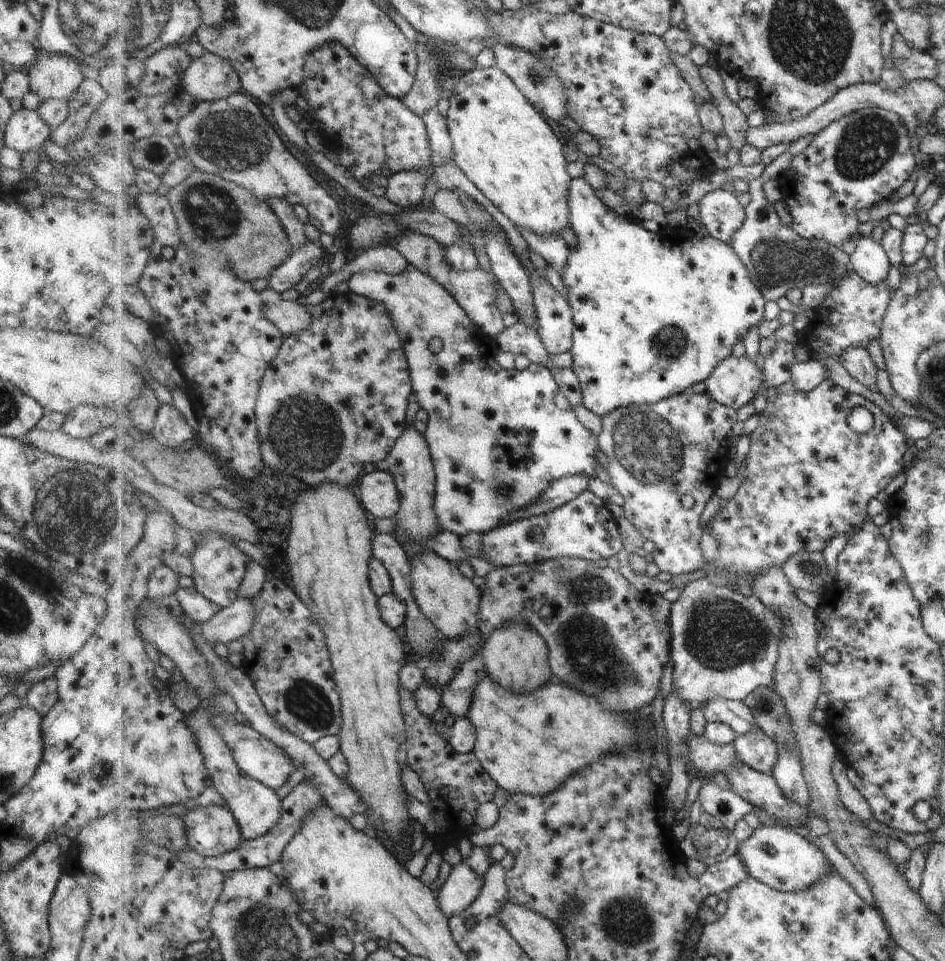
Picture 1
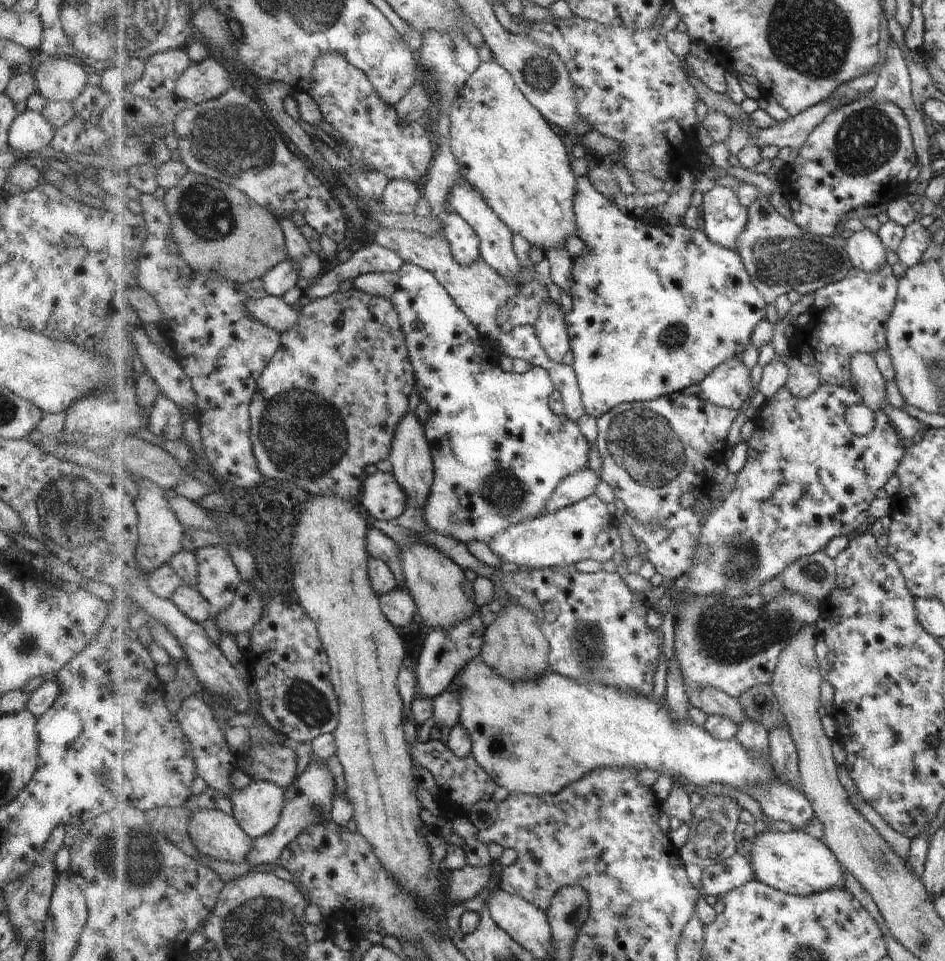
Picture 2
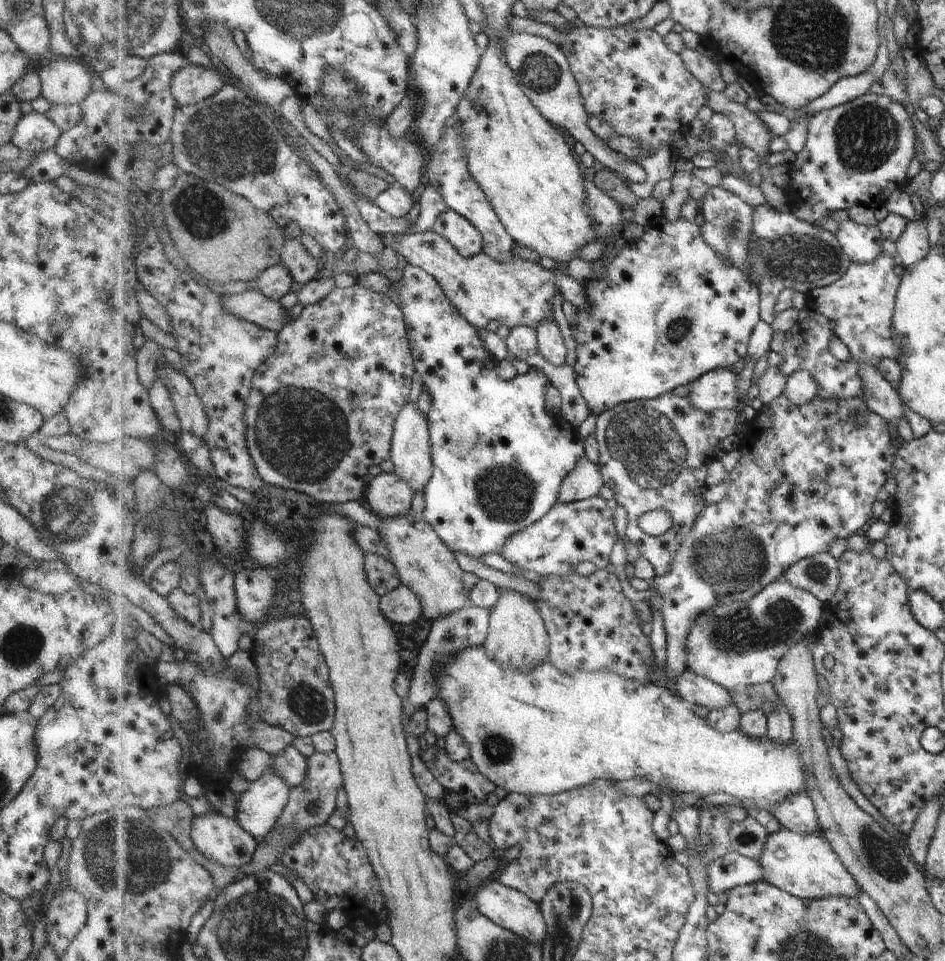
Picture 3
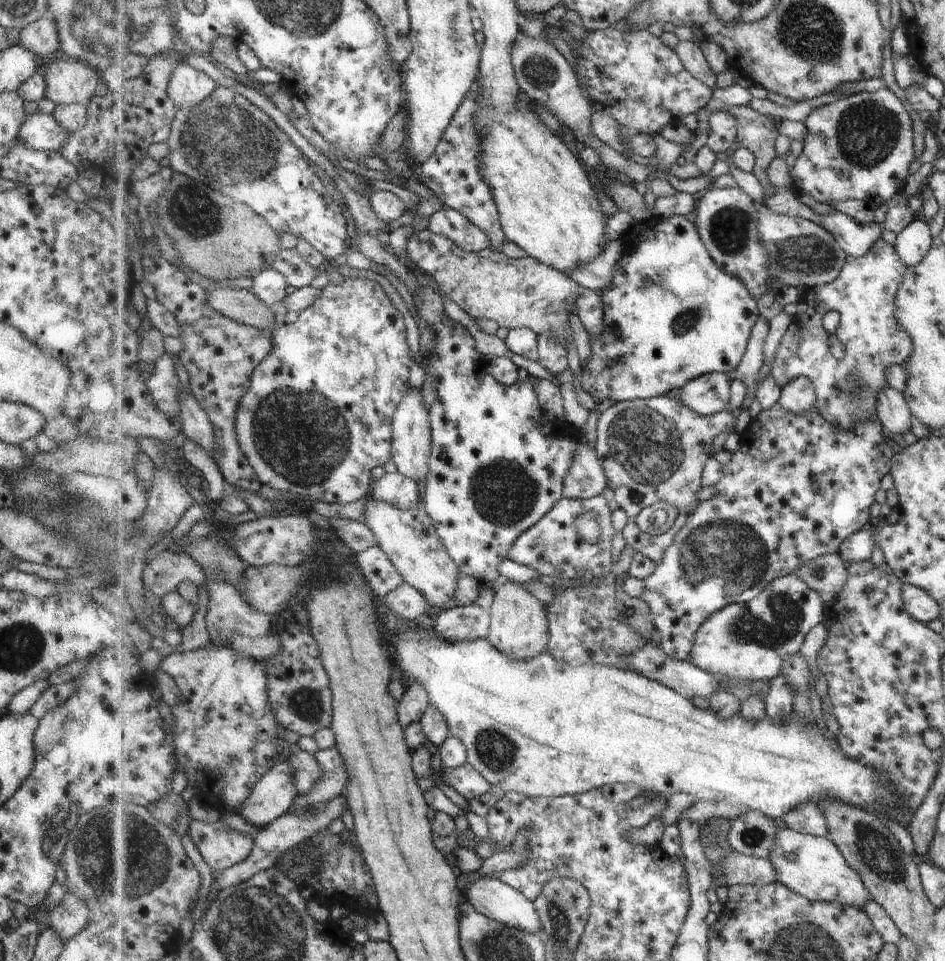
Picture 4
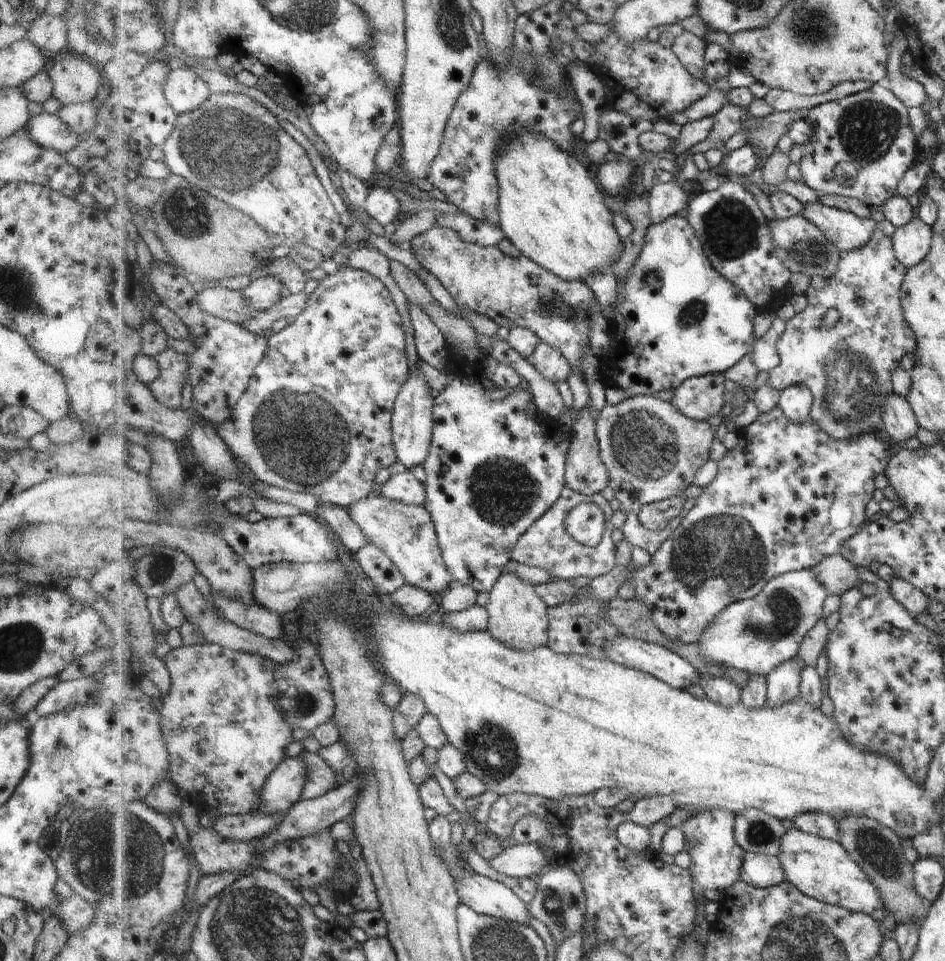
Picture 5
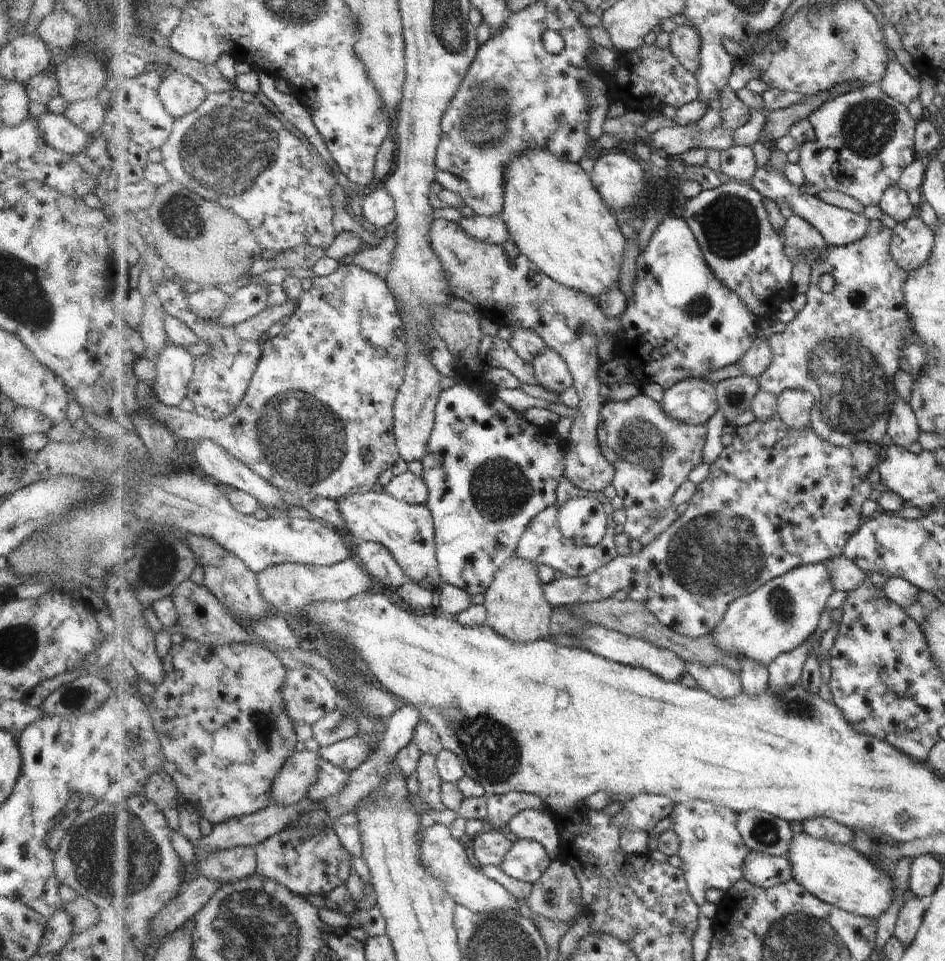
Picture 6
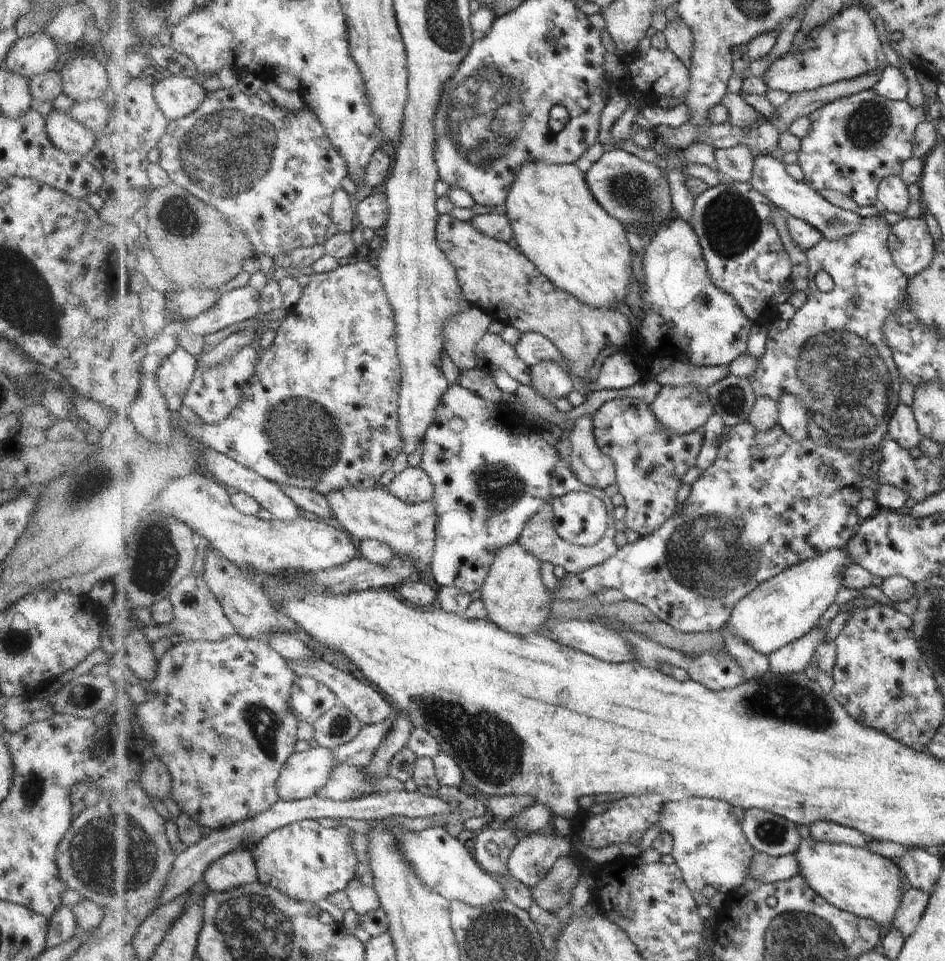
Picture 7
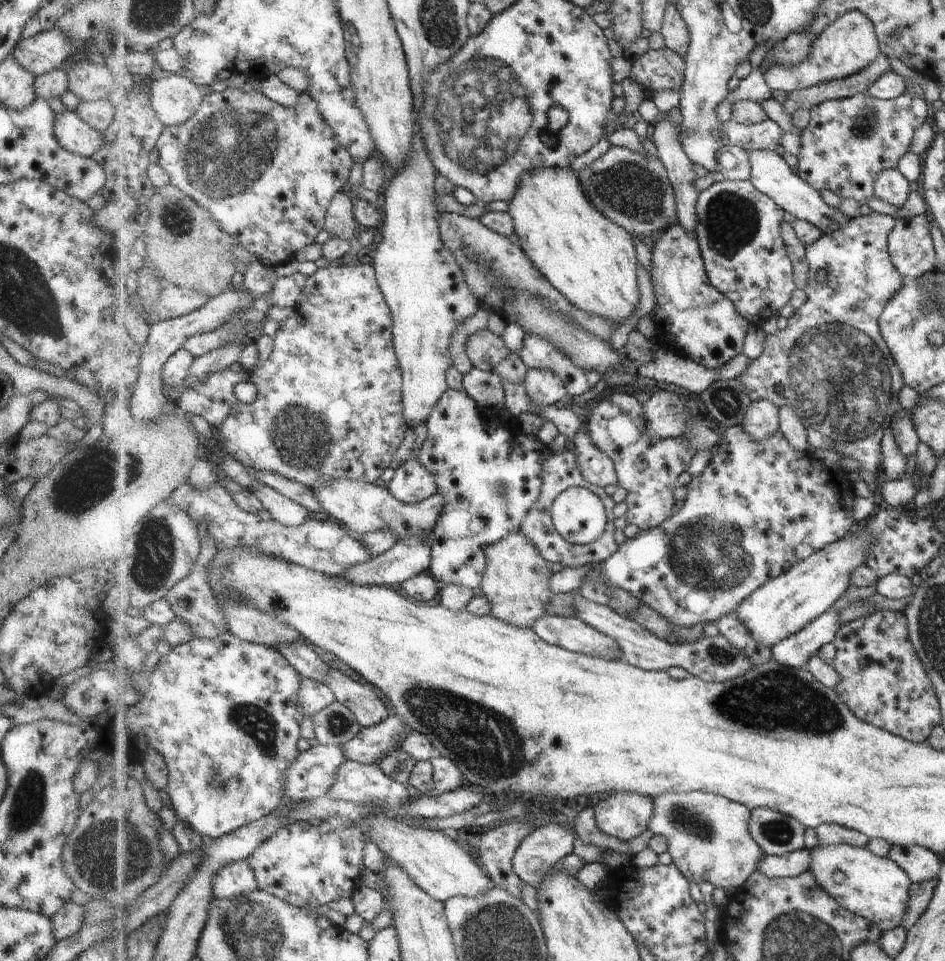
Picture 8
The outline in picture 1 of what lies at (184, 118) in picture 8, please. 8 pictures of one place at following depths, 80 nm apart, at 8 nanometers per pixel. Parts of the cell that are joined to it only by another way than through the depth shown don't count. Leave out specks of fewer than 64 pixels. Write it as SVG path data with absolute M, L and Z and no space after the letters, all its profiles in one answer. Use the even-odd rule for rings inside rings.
M211 50L198 59L192 59L181 84L180 89L191 94L197 103L225 100L243 90L238 69L231 61Z

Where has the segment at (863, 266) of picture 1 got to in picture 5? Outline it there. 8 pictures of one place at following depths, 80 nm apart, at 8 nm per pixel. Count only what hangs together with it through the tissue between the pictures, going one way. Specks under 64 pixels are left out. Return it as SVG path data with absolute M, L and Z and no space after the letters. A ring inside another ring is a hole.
M805 203L802 215L816 224L841 252L861 250L872 239L876 228L881 228L881 224L871 218L859 218L821 203Z

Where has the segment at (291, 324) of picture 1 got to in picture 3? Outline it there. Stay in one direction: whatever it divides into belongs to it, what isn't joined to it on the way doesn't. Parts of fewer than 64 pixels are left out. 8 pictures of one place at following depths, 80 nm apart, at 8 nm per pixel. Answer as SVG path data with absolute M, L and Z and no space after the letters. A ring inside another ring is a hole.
M247 290L240 295L225 295L224 305L235 316L278 333L290 322L287 310L279 302L258 291Z

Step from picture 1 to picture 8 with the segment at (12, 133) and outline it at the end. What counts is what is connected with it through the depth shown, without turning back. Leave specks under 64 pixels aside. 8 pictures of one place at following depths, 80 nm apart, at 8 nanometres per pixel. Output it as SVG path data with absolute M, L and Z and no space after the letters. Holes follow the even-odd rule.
M64 111L55 116L53 134L61 148L81 157L90 158L105 144L103 134L82 122L74 112Z

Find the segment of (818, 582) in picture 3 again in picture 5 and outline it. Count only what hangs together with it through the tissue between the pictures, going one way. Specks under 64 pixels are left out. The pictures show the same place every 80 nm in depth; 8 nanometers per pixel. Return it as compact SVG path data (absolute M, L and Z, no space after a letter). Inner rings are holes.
M841 554L828 556L809 570L812 575L814 573L829 595L840 597L861 583L858 567Z

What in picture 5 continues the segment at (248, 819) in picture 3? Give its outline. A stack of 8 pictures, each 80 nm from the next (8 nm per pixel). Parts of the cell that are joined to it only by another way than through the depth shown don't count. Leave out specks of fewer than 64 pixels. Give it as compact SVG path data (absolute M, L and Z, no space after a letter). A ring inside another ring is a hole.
M300 756L285 759L267 778L259 796L258 810L255 811L268 815L289 812L290 808L302 800L306 774Z

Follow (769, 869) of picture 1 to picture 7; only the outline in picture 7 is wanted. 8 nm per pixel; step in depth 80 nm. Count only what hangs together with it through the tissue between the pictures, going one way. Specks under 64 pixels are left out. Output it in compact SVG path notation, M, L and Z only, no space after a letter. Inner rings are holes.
M812 837L803 839L794 856L801 864L801 875L827 902L857 916L873 919L887 930L894 928L893 922L906 893L901 892L901 876L906 875L895 859L873 854L866 847L819 842Z

